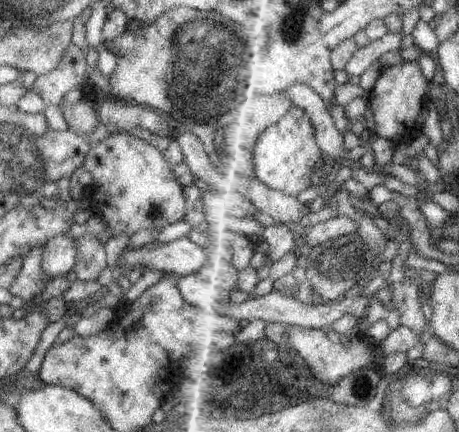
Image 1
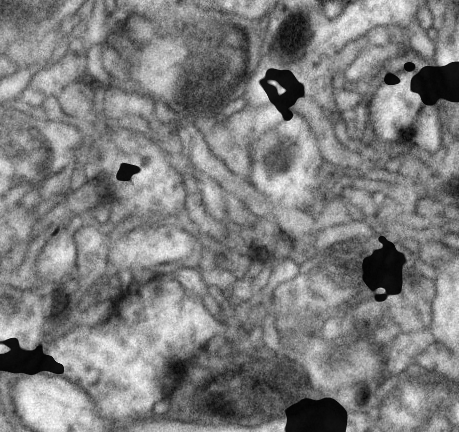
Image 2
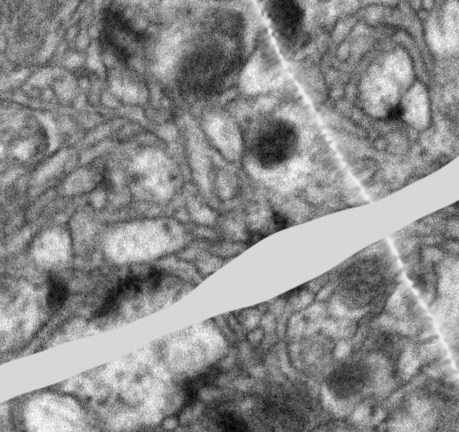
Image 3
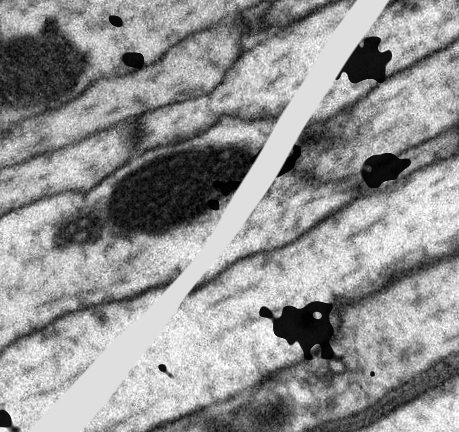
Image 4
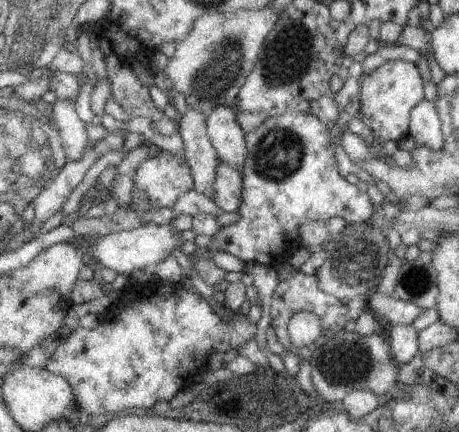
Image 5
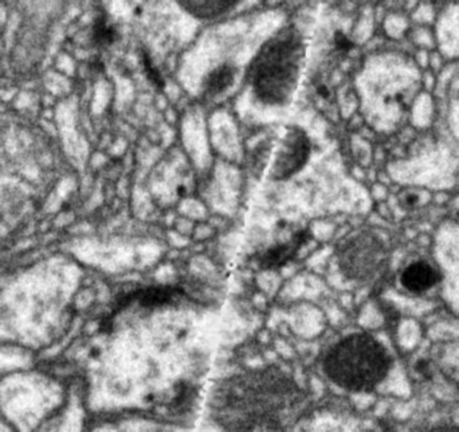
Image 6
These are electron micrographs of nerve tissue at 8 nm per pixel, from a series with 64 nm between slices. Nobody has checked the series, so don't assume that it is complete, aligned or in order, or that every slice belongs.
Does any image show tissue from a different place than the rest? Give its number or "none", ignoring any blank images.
4

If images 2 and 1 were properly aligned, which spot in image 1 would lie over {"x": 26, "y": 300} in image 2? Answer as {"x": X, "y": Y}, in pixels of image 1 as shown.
{"x": 25, "y": 307}

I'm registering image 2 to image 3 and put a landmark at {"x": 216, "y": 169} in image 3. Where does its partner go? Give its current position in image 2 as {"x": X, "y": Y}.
{"x": 220, "y": 179}

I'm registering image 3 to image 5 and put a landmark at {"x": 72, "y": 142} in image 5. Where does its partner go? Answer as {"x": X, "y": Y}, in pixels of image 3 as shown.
{"x": 67, "y": 129}

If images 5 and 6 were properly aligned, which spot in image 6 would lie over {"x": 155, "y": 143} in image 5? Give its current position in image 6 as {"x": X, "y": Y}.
{"x": 154, "y": 148}

